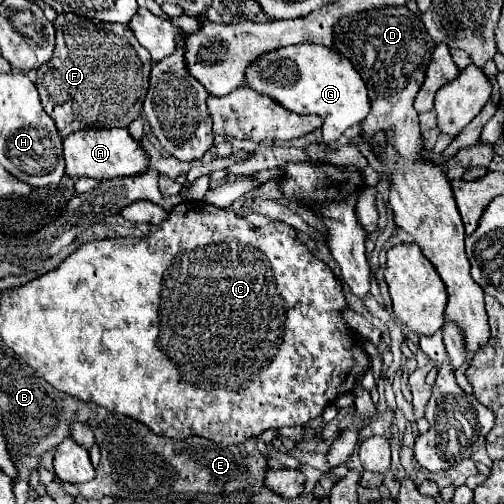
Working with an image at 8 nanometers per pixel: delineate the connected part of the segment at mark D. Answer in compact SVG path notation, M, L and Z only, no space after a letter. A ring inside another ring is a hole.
M380 7L348 15L336 25L334 33L334 49L354 63L372 99L370 115L362 121L364 137L368 139L380 129L388 133L388 147L374 145L374 149L382 153L386 159L384 163L392 171L390 205L394 211L394 223L414 237L414 243L422 249L424 257L430 259L446 285L448 305L444 311L444 321L456 323L456 327L460 327L464 335L464 347L468 351L466 363L456 371L456 381L464 393L472 393L472 385L466 377L468 361L472 361L474 353L490 339L490 325L484 309L484 289L472 279L470 273L470 261L464 251L464 225L454 203L448 177L436 165L418 163L422 137L418 129L418 113L412 105L418 89L422 87L436 43L428 35L422 19L408 7Z

